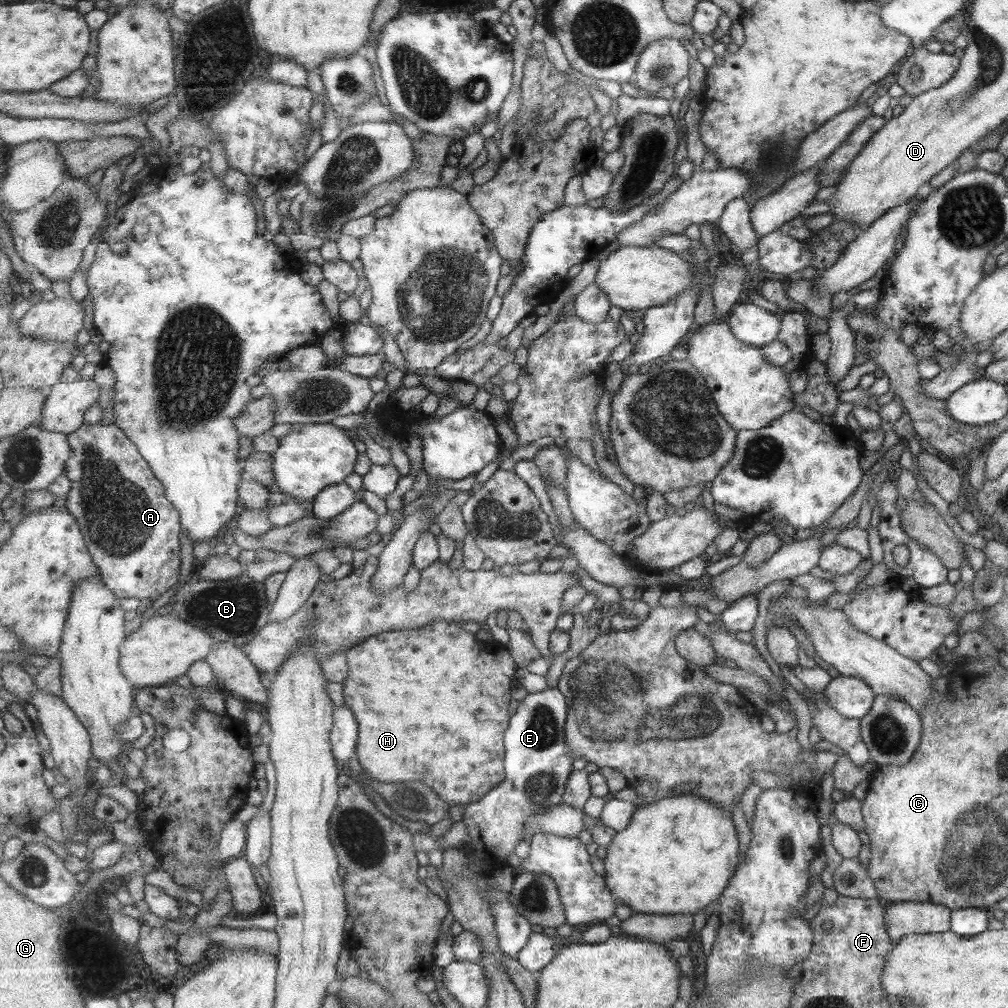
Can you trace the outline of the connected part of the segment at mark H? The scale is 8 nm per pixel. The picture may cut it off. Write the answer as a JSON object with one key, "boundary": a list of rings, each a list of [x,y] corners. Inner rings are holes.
{"boundary":[[[435,621],[413,630],[396,630],[370,636],[362,643],[352,647],[346,653],[349,659],[350,673],[344,680],[346,706],[348,706],[359,724],[361,724],[361,738],[359,738],[358,760],[365,766],[371,779],[389,784],[389,782],[407,782],[407,780],[419,780],[433,788],[433,792],[439,794],[441,800],[445,800],[449,806],[477,803],[495,790],[506,780],[506,734],[510,728],[513,716],[509,713],[511,704],[511,682],[518,676],[519,666],[511,654],[507,645],[484,645],[471,633],[457,625],[457,621]]]}

